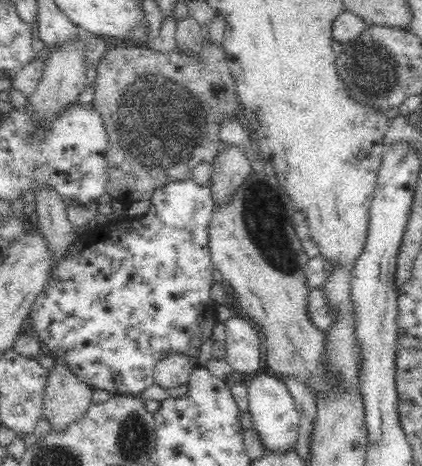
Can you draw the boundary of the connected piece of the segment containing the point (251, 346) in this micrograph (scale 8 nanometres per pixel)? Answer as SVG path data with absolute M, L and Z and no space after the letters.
M230 316L226 325L224 344L227 363L234 371L242 373L257 373L261 367L261 341L250 321L240 316Z

